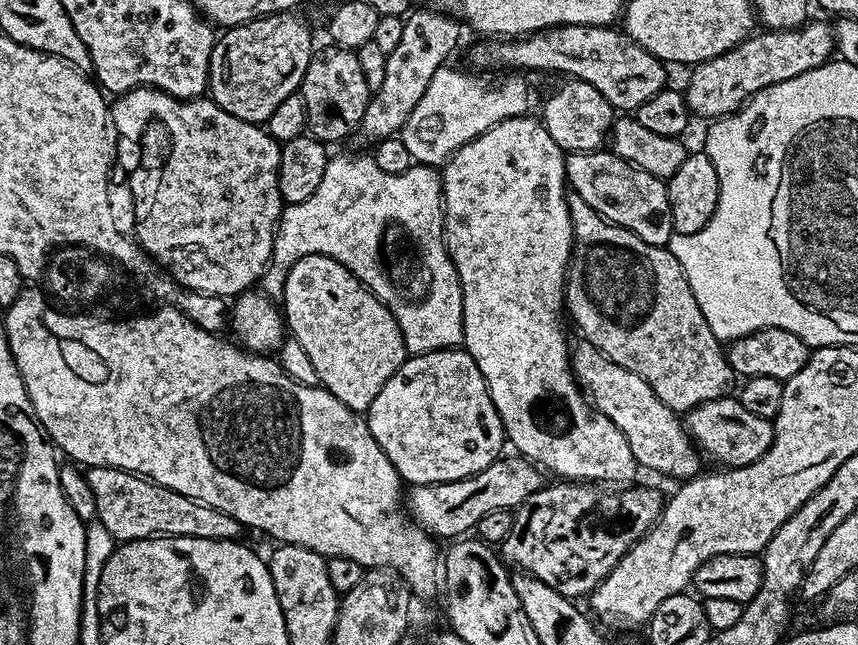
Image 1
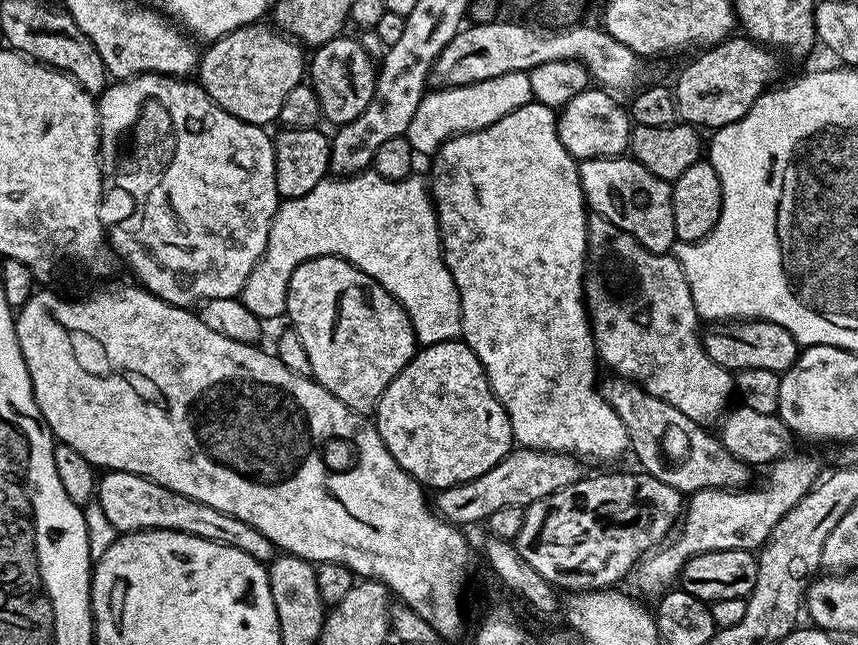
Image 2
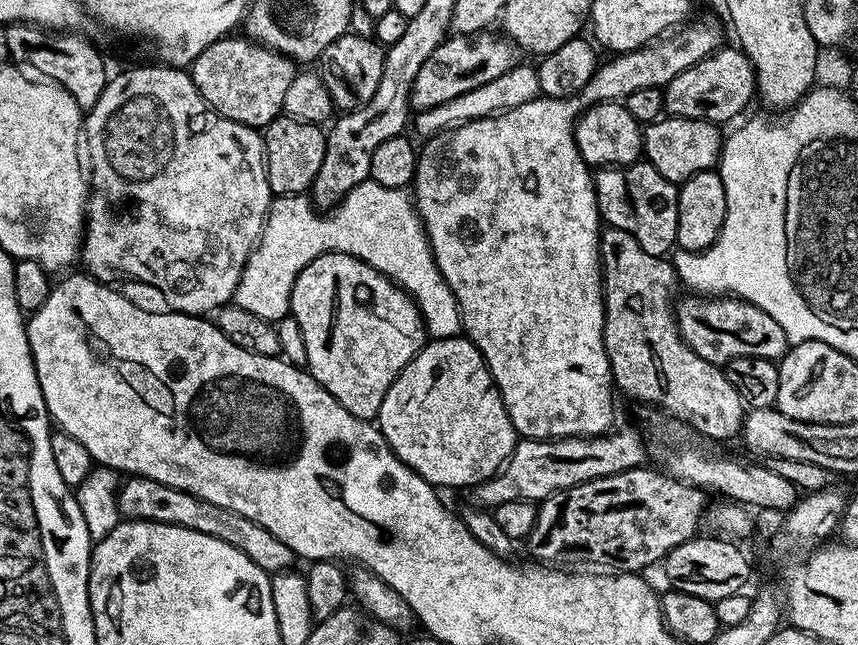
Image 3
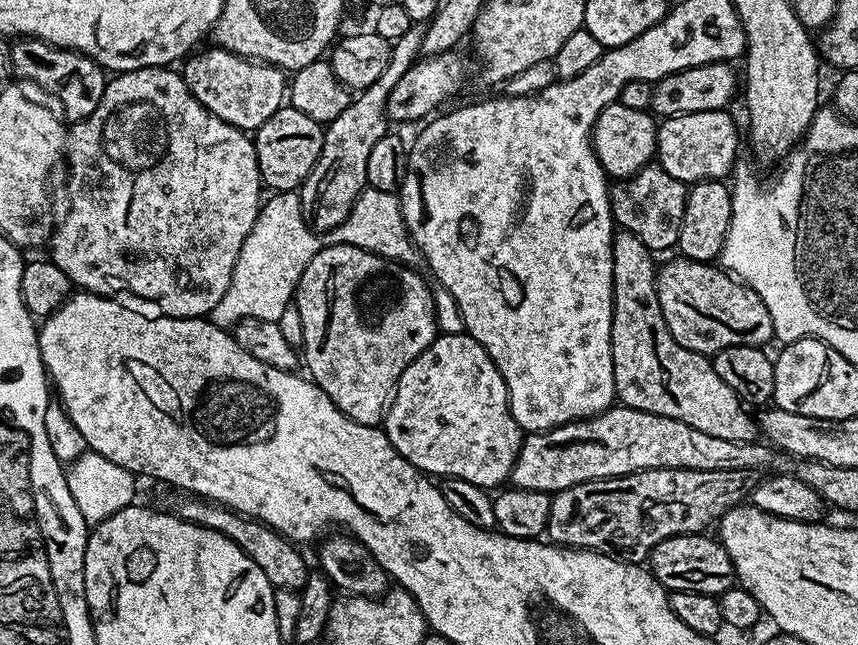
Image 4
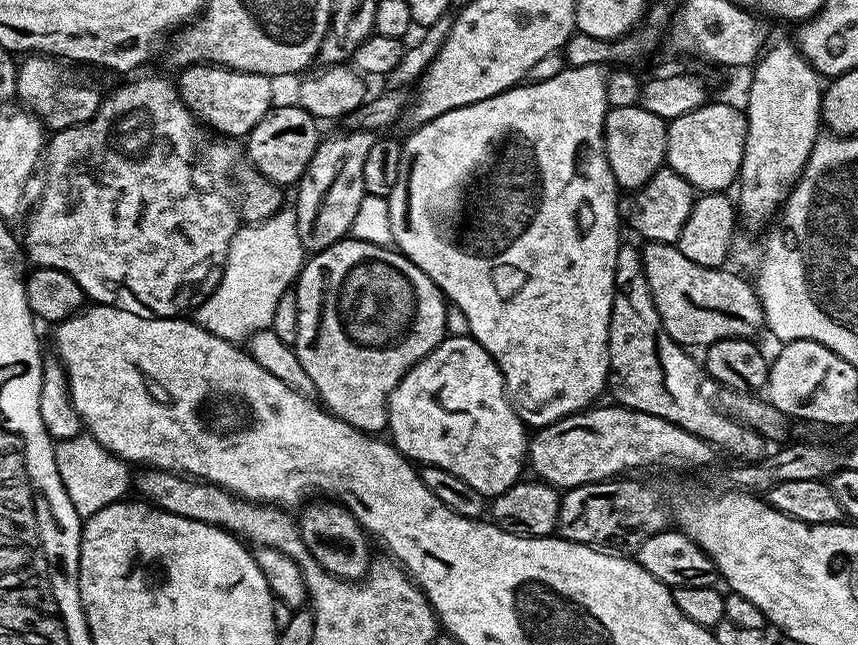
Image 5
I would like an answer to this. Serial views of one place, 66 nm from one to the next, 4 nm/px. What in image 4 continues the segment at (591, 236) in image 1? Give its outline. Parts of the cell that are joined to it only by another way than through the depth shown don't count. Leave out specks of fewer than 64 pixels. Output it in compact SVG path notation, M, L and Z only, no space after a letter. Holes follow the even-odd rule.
M623 230L612 237L612 357L614 358L614 386L619 403L626 408L642 410L659 416L669 416L702 430L713 438L726 438L726 442L750 442L757 439L758 424L742 407L738 393L730 390L714 370L711 359L700 352L691 352L672 340L670 330L656 293L658 264L653 253L634 234Z

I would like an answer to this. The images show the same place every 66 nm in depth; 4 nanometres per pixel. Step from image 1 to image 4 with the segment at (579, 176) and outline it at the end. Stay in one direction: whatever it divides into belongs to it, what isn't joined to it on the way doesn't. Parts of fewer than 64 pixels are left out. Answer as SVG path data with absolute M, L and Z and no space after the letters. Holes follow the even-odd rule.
M653 162L638 174L626 180L615 181L610 188L610 206L613 221L623 231L634 234L653 254L664 252L667 248L675 249L680 242L682 218L686 214L686 198L689 185L678 178L670 178L659 163Z

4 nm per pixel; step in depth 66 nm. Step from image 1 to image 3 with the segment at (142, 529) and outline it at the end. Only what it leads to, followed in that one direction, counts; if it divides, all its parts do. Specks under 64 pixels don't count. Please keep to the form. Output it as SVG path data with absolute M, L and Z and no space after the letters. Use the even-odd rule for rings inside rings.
M145 476L125 479L117 491L116 501L120 507L121 517L186 526L198 530L198 534L222 538L222 542L230 542L230 546L242 550L242 554L246 554L246 558L250 558L254 566L258 566L266 573L287 572L295 565L292 563L297 563L298 557L290 550L290 546L286 546L286 542L281 542L279 538L274 538L270 530L258 526L258 522L242 518L242 514L234 514L222 506L214 506L214 502L206 502L202 498L190 495L189 492L171 488L162 482L154 482Z

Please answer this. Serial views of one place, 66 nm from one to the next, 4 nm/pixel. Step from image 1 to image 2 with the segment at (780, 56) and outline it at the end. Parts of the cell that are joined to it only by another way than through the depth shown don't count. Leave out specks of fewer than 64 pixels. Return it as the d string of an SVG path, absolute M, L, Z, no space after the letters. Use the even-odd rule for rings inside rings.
M733 34L721 44L713 44L712 47L703 49L693 56L696 57L681 70L680 77L677 78L676 84L674 83L674 91L676 105L680 111L680 120L685 124L699 126L701 129L715 130L730 122L741 120L750 110L750 106L754 106L756 99L763 92L769 91L773 83L771 80L776 76L777 53L763 44L748 39L743 34Z

